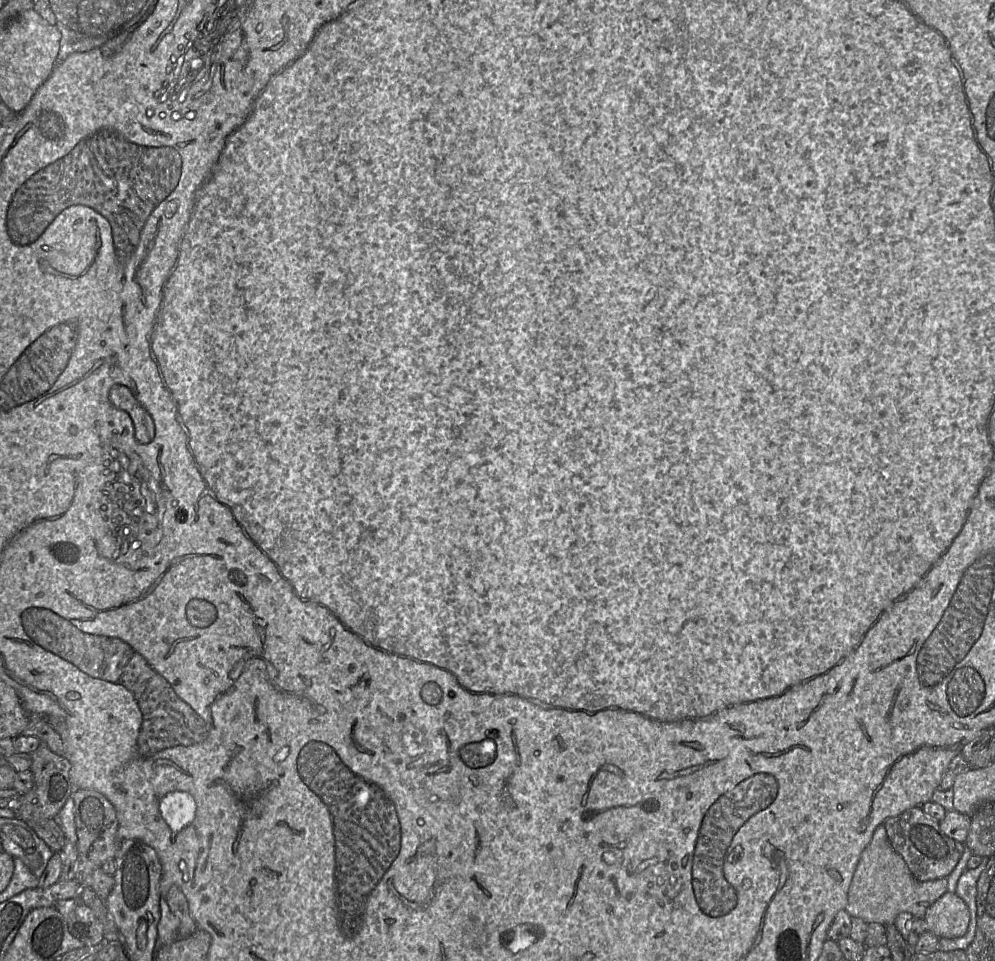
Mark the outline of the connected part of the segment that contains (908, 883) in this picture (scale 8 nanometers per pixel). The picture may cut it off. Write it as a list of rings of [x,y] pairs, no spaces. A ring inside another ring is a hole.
[[[881,824],[860,856],[850,883],[845,910],[866,923],[888,925],[894,923],[901,912],[921,919],[927,909],[947,891],[947,878],[919,881],[913,876],[904,859],[890,845],[885,826]]]

